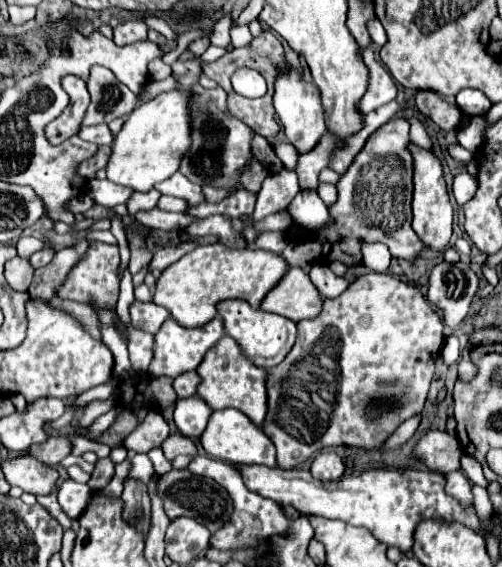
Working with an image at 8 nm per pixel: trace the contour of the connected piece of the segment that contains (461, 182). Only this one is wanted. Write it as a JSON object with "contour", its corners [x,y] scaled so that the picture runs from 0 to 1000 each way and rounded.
{"contour":[[[910,309],[902,330],[906,330],[902,340],[906,340],[910,358],[922,362],[926,354],[934,354],[946,344],[946,337],[950,337],[950,316],[938,312],[938,309]]]}

